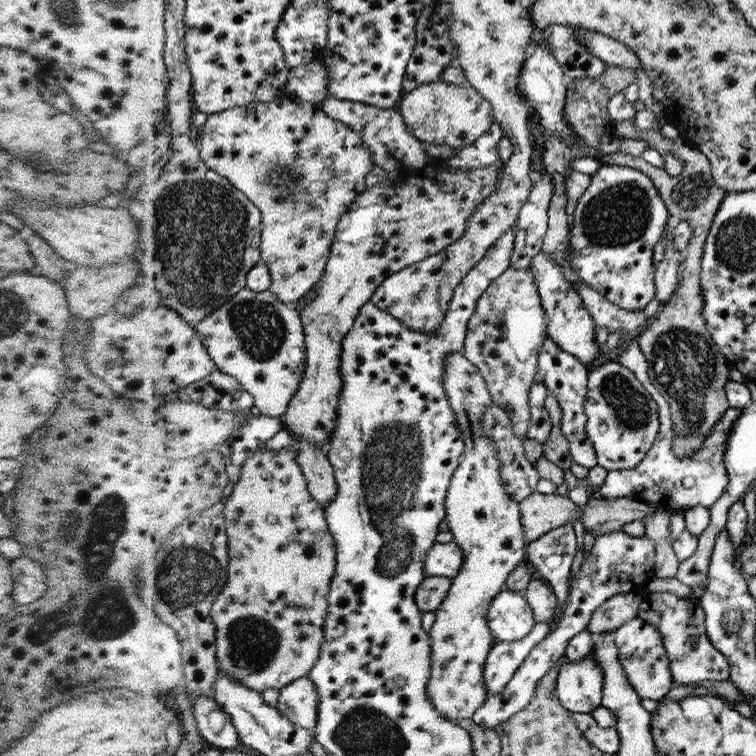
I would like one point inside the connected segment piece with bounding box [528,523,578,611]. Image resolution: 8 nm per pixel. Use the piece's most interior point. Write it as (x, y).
(553, 553)

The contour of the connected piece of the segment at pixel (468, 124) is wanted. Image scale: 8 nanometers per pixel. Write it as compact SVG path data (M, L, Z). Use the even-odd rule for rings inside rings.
M440 80L422 84L406 93L397 111L403 115L407 128L421 142L445 144L458 150L474 143L494 123L491 102L477 89Z

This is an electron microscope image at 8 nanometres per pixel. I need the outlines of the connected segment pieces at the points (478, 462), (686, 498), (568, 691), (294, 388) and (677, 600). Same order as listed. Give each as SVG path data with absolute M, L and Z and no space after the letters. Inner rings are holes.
M462 350L449 352L448 376L443 387L448 388L448 400L460 416L459 429L463 433L464 464L456 467L456 480L452 492L447 492L446 524L454 536L453 541L464 552L461 571L452 582L451 591L436 613L431 635L431 678L427 692L432 704L453 721L472 719L488 699L485 687L485 665L494 646L490 634L488 614L493 599L505 589L508 576L524 558L524 532L520 524L518 502L502 486L500 457L490 437L485 436L481 420L489 406L496 406L487 387L485 376L469 361Z
M637 339L631 340L631 342L624 346L622 350L615 353L614 357L620 364L631 369L635 373L636 378L642 382L646 392L652 395L652 398L659 405L659 432L658 438L655 439L654 446L650 448L639 466L633 469L615 470L610 471L607 475L607 480L602 483L602 486L598 488L600 498L604 499L619 499L622 497L636 499L638 501L645 502L650 506L667 513L672 516L675 513L684 512L686 509L695 506L703 506L704 508L711 508L714 506L718 499L724 494L726 487L729 483L729 476L724 464L724 455L727 447L728 436L732 432L732 427L736 419L742 414L740 408L730 408L723 418L712 427L711 434L707 439L704 439L703 447L700 447L692 456L682 457L681 459L674 456L673 451L673 438L675 438L675 428L671 419L669 402L657 391L657 388L651 383L648 376L648 363L645 359L644 353L641 351L641 346L638 344Z
M594 650L580 661L564 658L554 695L570 712L590 715L602 707L603 680L603 668L596 661Z
M248 287L221 307L197 324L197 332L201 335L212 358L217 362L218 368L238 378L244 388L255 396L256 409L260 410L262 415L273 416L276 422L280 422L291 407L307 374L309 363L307 332L301 311L298 306L280 300L280 297L271 290L256 292Z
M670 592L648 593L638 607L637 616L652 623L662 635L675 684L730 678L730 662L726 662L723 654L706 638L706 616L698 602L688 602Z

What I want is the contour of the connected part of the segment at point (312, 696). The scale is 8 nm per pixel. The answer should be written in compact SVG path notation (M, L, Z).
M310 677L296 680L281 689L279 709L300 728L314 731L320 720L320 703L320 691Z

